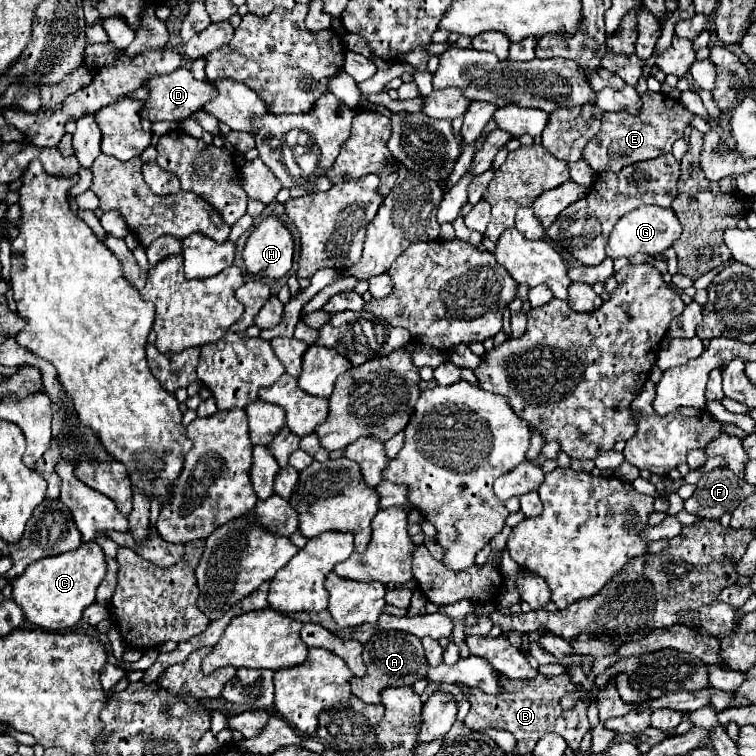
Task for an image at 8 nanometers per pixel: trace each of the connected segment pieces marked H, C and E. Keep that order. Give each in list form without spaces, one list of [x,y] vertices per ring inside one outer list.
[[[270,215],[252,231],[242,257],[250,275],[280,279],[292,267],[292,253],[292,233],[276,215]]]
[[[82,543],[74,551],[34,561],[20,577],[12,579],[12,597],[22,607],[28,623],[44,631],[74,627],[88,605],[96,601],[96,589],[106,575],[106,557],[96,543]]]
[[[646,93],[642,95],[642,113],[640,115],[628,115],[626,111],[618,113],[604,113],[600,133],[586,145],[582,159],[596,171],[620,171],[626,165],[648,161],[660,155],[666,155],[672,151],[672,145],[676,139],[684,135],[684,129],[688,127],[688,121],[692,115],[678,99],[670,99],[664,93]]]

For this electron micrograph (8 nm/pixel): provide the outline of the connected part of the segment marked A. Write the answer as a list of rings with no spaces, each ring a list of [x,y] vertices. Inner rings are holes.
[[[378,631],[374,633],[366,643],[362,651],[362,659],[366,663],[366,675],[364,677],[352,677],[350,687],[352,695],[358,697],[364,703],[378,705],[380,703],[380,691],[386,685],[412,685],[414,681],[422,679],[428,669],[428,661],[422,653],[422,643],[418,637],[402,631]]]

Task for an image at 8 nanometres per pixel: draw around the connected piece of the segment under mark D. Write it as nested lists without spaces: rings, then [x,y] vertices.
[[[176,69],[170,75],[154,75],[148,77],[144,87],[148,89],[148,99],[144,107],[140,109],[140,117],[148,121],[184,121],[190,117],[194,111],[202,109],[206,101],[210,101],[216,93],[214,85],[208,81],[196,81],[188,69]]]

